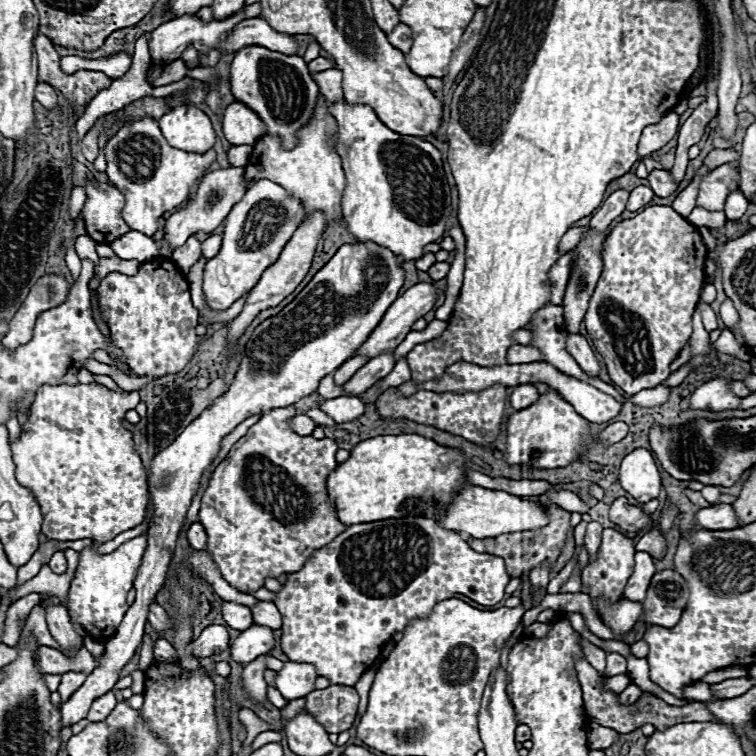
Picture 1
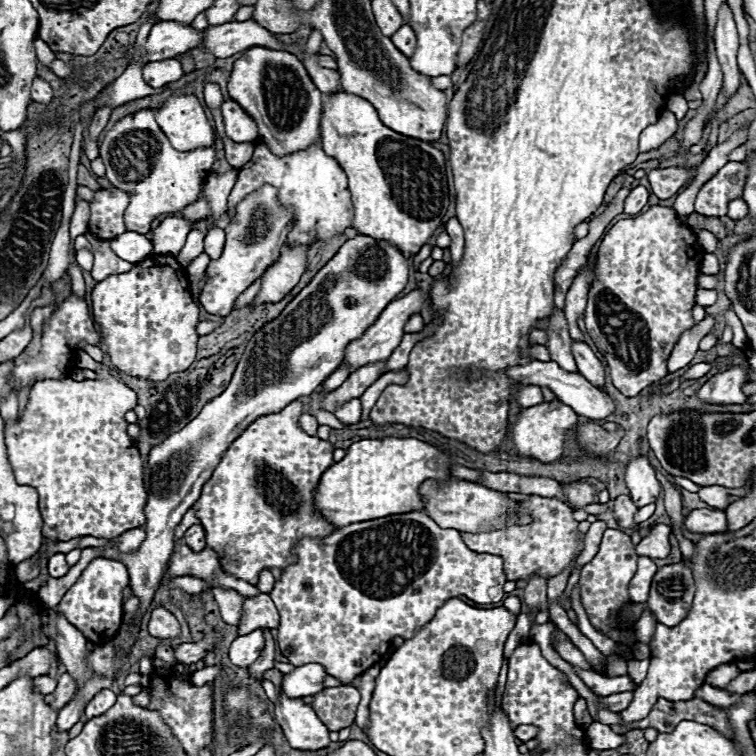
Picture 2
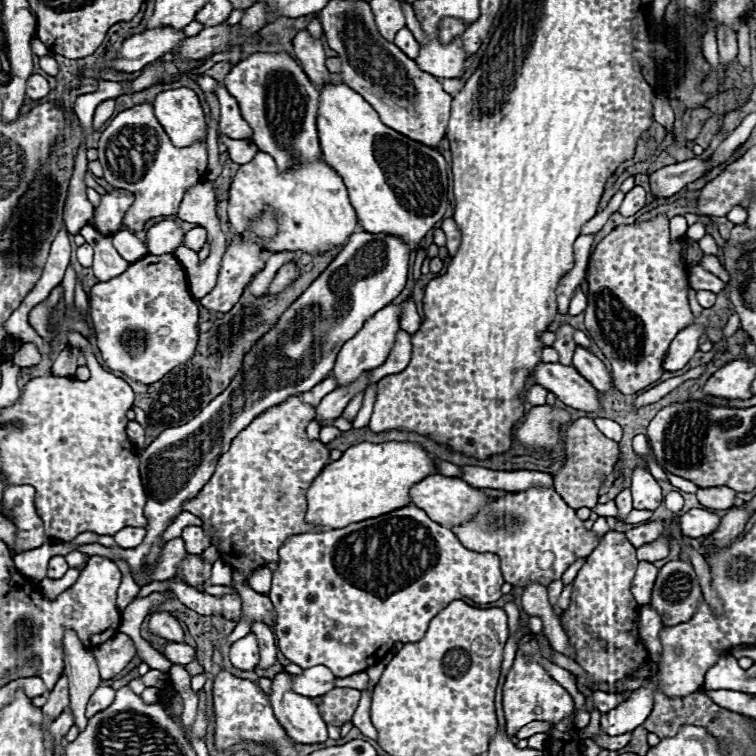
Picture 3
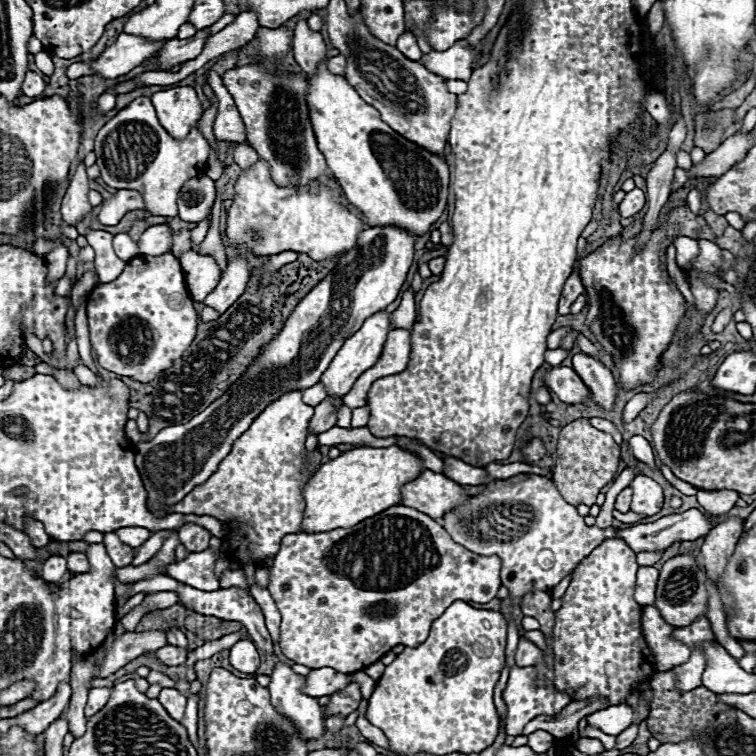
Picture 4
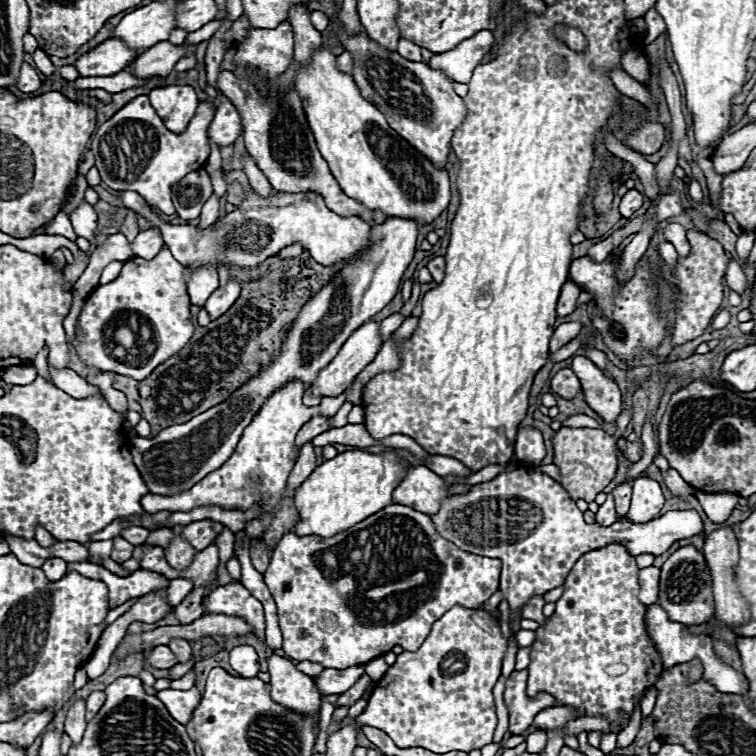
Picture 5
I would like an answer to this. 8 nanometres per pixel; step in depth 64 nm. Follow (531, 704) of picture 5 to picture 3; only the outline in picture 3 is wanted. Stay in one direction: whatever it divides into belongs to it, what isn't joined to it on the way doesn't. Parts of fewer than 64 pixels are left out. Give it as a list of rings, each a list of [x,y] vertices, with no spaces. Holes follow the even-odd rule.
[[[516,656],[512,670],[508,672],[506,684],[502,688],[502,706],[506,716],[506,734],[516,736],[516,732],[524,724],[534,720],[544,720],[552,724],[560,722],[572,712],[574,700],[538,662],[528,662],[524,656]]]

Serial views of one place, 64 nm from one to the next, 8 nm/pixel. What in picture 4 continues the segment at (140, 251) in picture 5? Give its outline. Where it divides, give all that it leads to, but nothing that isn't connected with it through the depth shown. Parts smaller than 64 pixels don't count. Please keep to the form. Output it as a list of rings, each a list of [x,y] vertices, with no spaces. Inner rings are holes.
[[[168,224],[146,228],[138,240],[140,256],[160,256],[160,252],[168,252],[172,246],[170,236],[172,236],[172,230]]]

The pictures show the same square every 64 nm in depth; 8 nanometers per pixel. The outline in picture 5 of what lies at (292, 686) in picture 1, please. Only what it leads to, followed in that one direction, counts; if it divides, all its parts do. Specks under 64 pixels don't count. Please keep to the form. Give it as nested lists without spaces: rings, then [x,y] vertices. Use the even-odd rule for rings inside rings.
[[[356,666],[356,668],[344,668],[344,670],[336,670],[336,668],[326,668],[320,676],[316,676],[316,686],[322,694],[342,694],[346,690],[350,690],[358,678],[364,674],[364,666]]]

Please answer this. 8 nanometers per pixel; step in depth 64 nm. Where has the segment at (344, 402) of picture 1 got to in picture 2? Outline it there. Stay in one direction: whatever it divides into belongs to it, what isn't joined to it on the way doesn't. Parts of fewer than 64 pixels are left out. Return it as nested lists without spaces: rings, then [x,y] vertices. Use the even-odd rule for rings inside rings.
[[[350,400],[348,404],[340,406],[340,408],[334,412],[334,416],[336,416],[338,420],[342,420],[344,424],[356,424],[356,422],[360,420],[360,414],[362,414],[362,406],[360,406],[358,400]]]

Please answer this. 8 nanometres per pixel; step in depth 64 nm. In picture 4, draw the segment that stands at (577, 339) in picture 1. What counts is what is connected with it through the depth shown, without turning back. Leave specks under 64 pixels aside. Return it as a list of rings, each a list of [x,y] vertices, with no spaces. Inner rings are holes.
[[[582,352],[572,356],[572,364],[576,374],[582,378],[586,388],[590,390],[592,402],[596,402],[602,410],[612,410],[618,394],[618,386],[614,382],[612,372],[596,358],[586,356]]]

